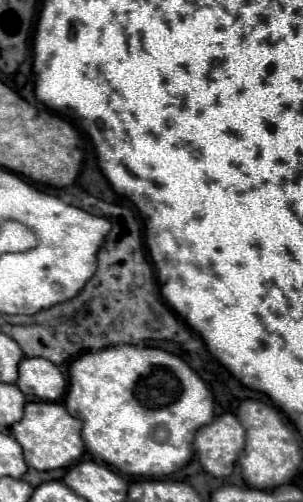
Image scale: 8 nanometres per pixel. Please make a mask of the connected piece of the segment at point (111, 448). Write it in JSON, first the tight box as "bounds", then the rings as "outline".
{"bounds":[66,344,214,478],"outline":[[[118,344],[118,346],[108,346],[102,348],[98,352],[86,352],[82,356],[78,356],[70,366],[68,366],[68,376],[70,376],[70,386],[68,386],[68,394],[66,394],[66,408],[72,416],[82,420],[82,440],[86,444],[88,451],[93,460],[96,462],[106,462],[110,467],[119,474],[128,474],[128,476],[148,476],[148,478],[162,478],[168,474],[178,472],[186,460],[190,462],[192,458],[192,442],[194,442],[194,434],[200,426],[210,424],[214,418],[214,396],[208,390],[206,382],[176,354],[170,354],[162,348],[154,348],[154,346],[132,346],[132,344]]]}

